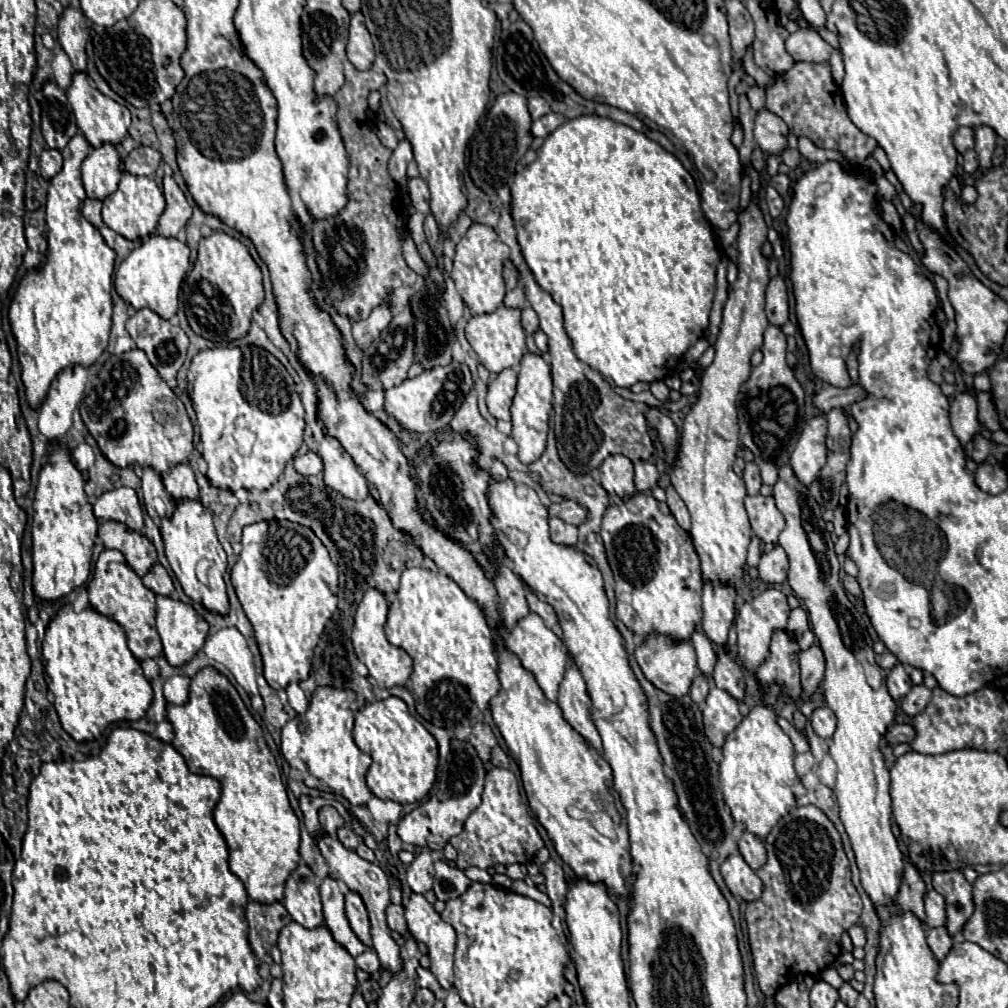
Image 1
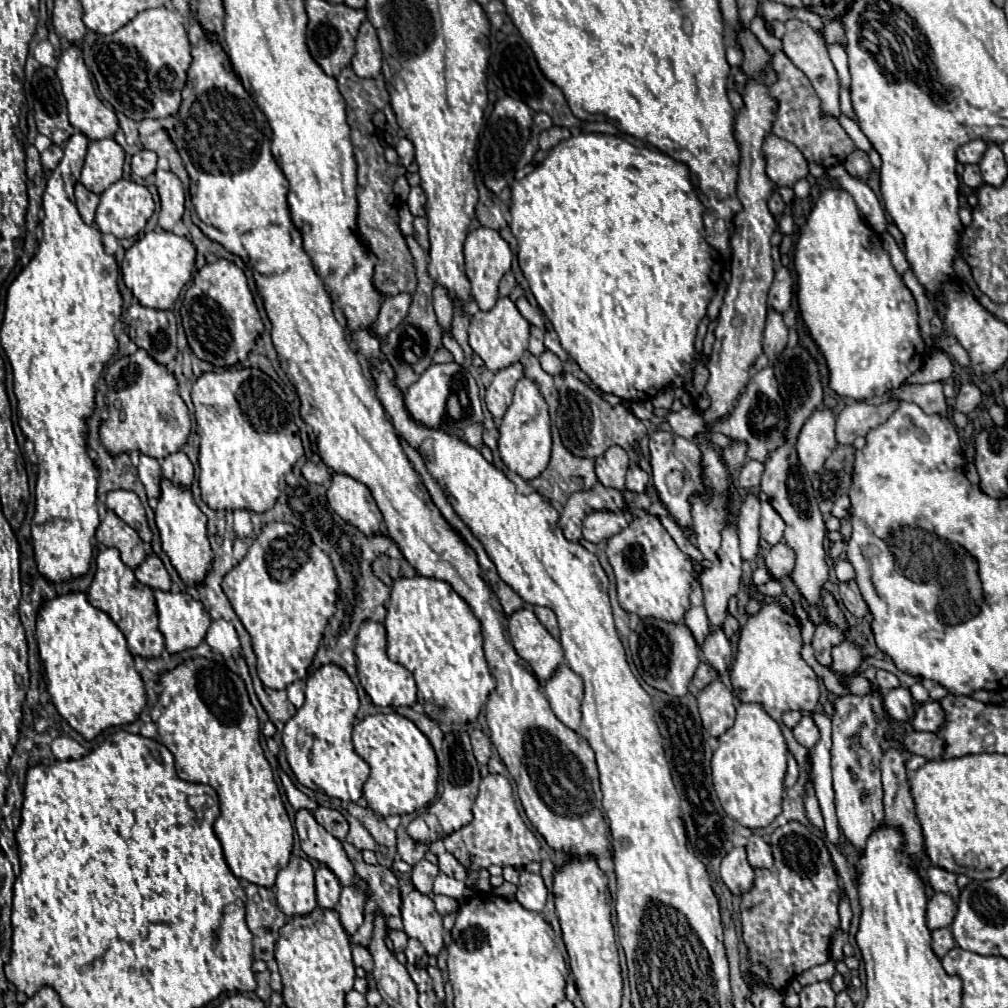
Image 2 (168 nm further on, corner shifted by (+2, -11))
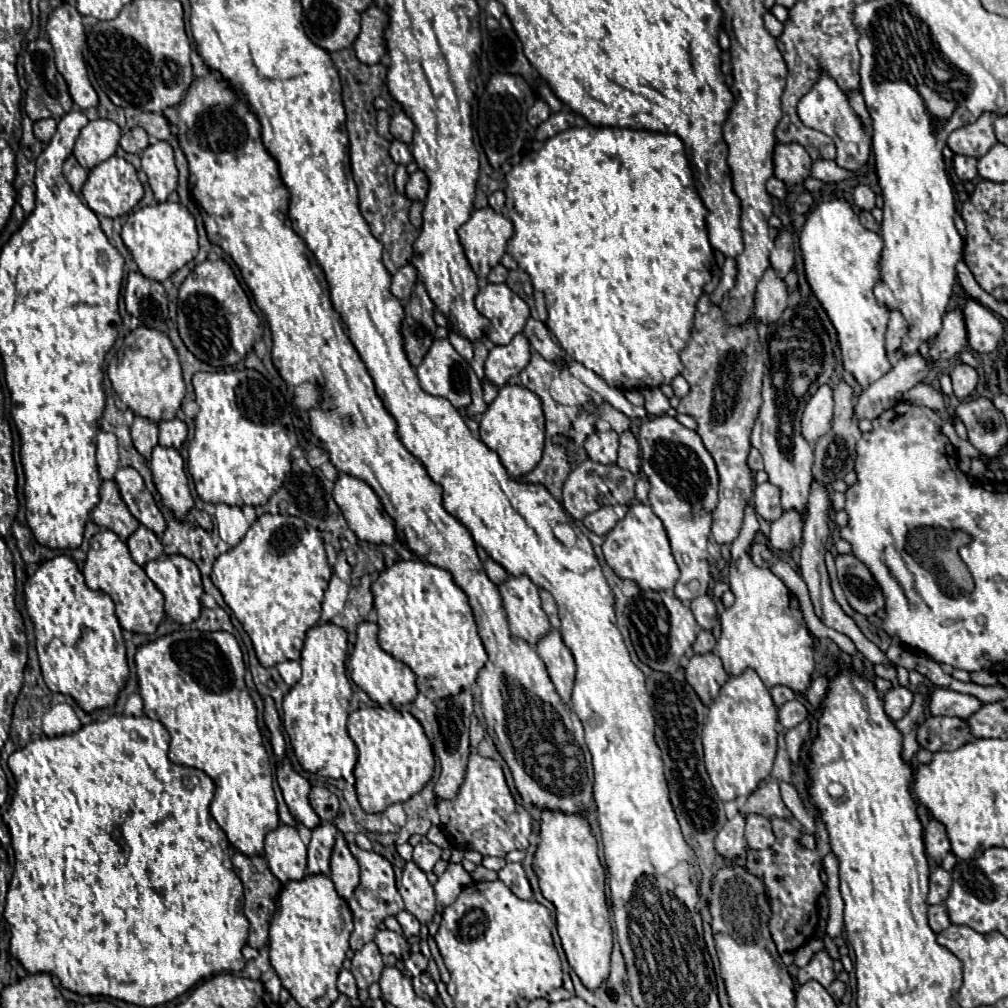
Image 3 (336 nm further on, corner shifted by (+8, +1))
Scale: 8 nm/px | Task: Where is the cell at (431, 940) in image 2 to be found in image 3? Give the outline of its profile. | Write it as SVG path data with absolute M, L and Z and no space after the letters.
M408 861L402 873L402 887L400 887L404 909L414 915L422 925L430 925L432 917L436 915L436 899L426 873L416 867L416 863Z

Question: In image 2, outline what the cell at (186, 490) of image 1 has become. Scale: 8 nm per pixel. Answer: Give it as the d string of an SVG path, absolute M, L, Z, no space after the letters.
M176 451L174 455L168 455L166 459L162 459L162 475L178 485L190 487L190 483L194 479L194 469L192 469L192 463L186 457L186 453Z

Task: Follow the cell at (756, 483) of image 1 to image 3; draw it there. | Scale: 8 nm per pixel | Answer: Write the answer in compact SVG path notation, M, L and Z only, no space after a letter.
M748 503L744 509L742 531L730 549L732 561L728 583L736 601L720 615L722 635L714 653L722 659L728 675L740 675L746 669L754 669L768 689L786 685L794 693L804 693L810 687L814 671L812 635L806 629L796 595L782 581L778 581L770 569L760 569L752 563L748 551L758 529L756 511L752 503Z

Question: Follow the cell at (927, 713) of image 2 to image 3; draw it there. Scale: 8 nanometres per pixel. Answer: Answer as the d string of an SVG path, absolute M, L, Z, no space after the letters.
M934 689L928 695L928 711L930 715L946 715L946 717L960 717L966 719L974 711L978 711L982 703L964 693L956 693L952 689Z

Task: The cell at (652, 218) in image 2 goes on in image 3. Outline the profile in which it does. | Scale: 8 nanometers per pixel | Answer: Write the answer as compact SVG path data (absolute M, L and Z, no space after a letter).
M592 127L584 129L566 129L550 137L540 151L526 155L512 171L506 175L506 215L514 225L514 237L508 241L508 253L516 259L522 271L530 275L534 289L542 291L546 297L548 309L548 329L558 339L560 347L586 369L600 375L610 387L618 389L644 389L670 383L682 371L680 351L690 339L690 329L694 321L696 301L702 295L704 285L712 275L714 253L706 235L706 207L702 205L698 193L694 191L692 171L684 153L684 145L676 135L652 133L652 131L634 131L620 127Z

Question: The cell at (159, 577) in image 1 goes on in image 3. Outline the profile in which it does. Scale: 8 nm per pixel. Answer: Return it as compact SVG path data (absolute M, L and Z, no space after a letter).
M140 525L138 531L134 531L126 543L128 543L132 559L140 567L144 567L148 561L154 561L164 555L164 549L162 549L162 543L158 541L158 537L152 531L148 531L144 525Z

